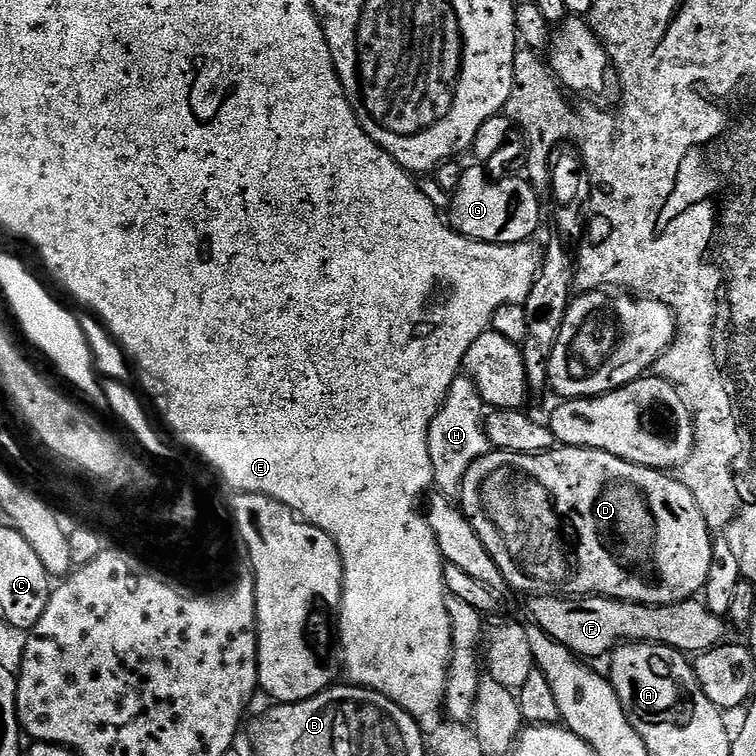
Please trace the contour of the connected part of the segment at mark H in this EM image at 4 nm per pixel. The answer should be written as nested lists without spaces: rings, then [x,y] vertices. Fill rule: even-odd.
[[[466,374],[456,376],[438,414],[430,422],[428,431],[432,479],[439,495],[459,497],[466,470],[470,470],[470,466],[474,466],[478,458],[490,451],[488,436],[484,432],[485,423],[486,405],[482,394],[478,394],[478,386],[474,386],[474,382]]]

